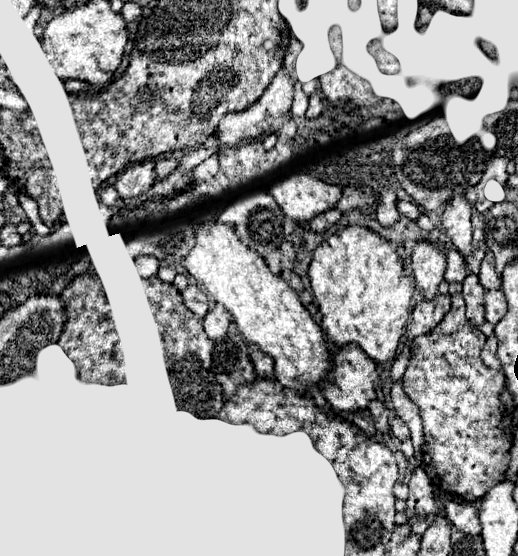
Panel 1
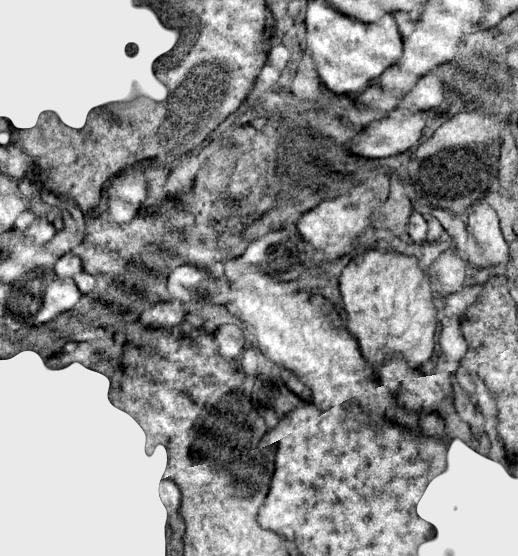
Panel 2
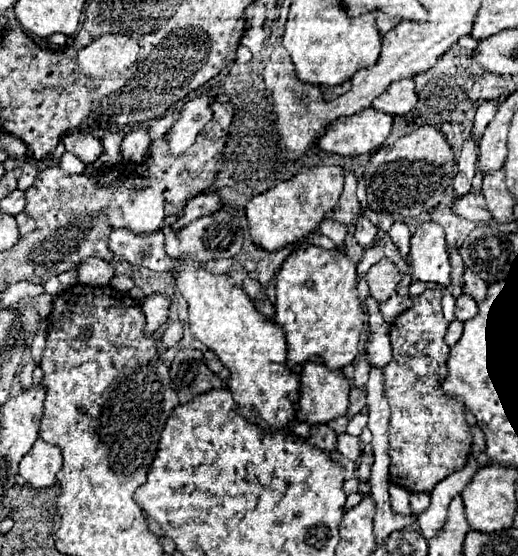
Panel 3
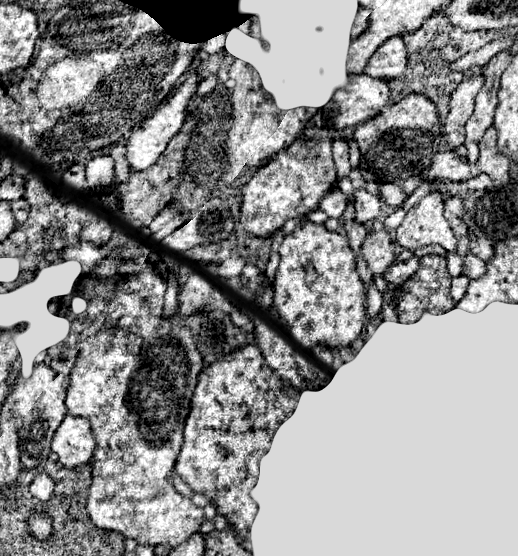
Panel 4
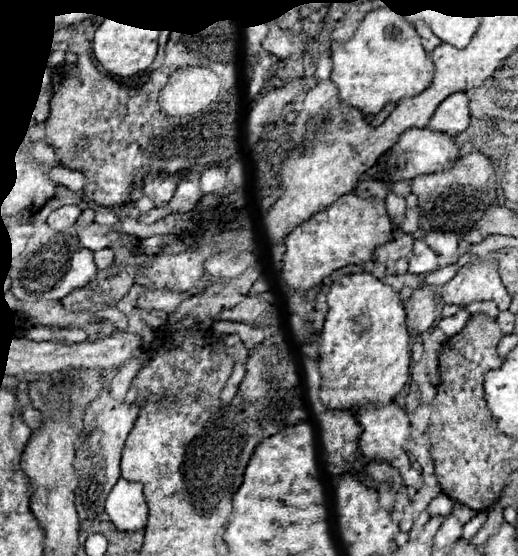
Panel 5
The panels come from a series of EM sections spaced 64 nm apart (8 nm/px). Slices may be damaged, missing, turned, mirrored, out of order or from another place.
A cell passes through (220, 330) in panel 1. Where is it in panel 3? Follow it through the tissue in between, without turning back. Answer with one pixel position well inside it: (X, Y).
(171, 336)

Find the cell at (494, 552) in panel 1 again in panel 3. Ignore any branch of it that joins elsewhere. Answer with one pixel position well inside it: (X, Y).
(446, 551)

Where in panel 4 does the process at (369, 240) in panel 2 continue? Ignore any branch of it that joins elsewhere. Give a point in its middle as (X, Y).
(335, 203)

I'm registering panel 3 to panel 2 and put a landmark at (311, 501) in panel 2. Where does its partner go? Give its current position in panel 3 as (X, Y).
(189, 488)

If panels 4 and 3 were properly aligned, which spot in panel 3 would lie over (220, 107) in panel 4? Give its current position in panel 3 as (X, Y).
(252, 104)

